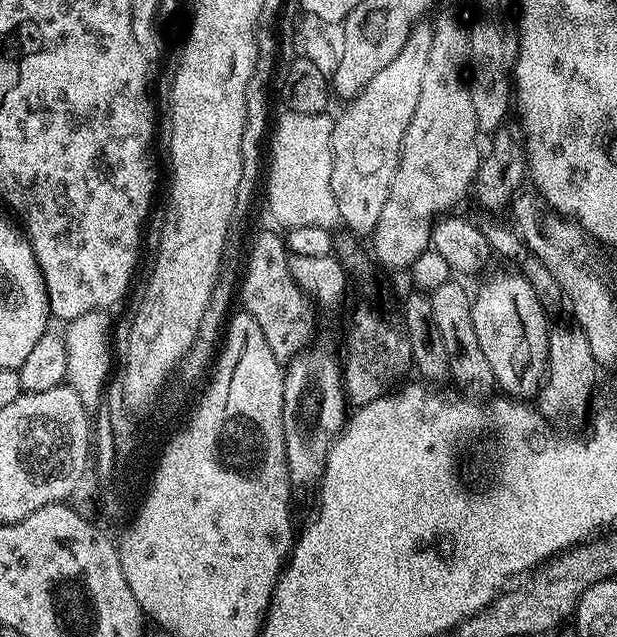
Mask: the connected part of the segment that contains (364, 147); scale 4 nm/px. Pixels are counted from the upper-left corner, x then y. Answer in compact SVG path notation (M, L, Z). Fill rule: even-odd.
M419 23L411 31L407 43L403 43L403 51L363 87L363 91L344 106L345 110L334 120L334 131L331 135L331 191L334 192L335 203L338 204L340 222L346 225L348 232L372 234L374 227L382 214L383 203L391 190L391 181L395 179L397 164L401 162L401 144L407 131L407 123L411 123L411 115L415 115L415 107L419 103L419 86L423 83L423 74L427 67L427 59L431 55L431 39L433 26L429 23Z

